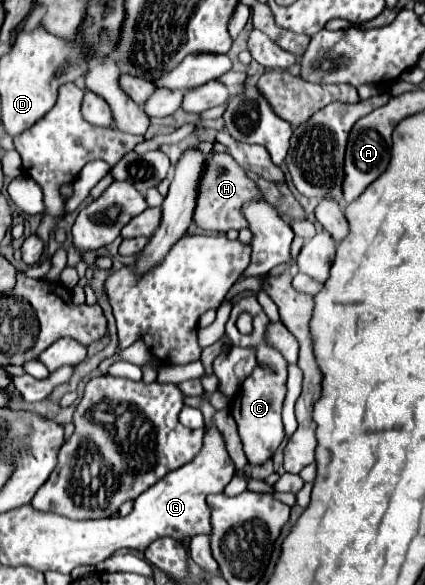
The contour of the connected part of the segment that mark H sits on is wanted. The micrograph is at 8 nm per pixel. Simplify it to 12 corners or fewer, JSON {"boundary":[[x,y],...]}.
{"boundary":[[211,153],[193,221],[241,231],[241,207],[261,189],[229,153]]}

